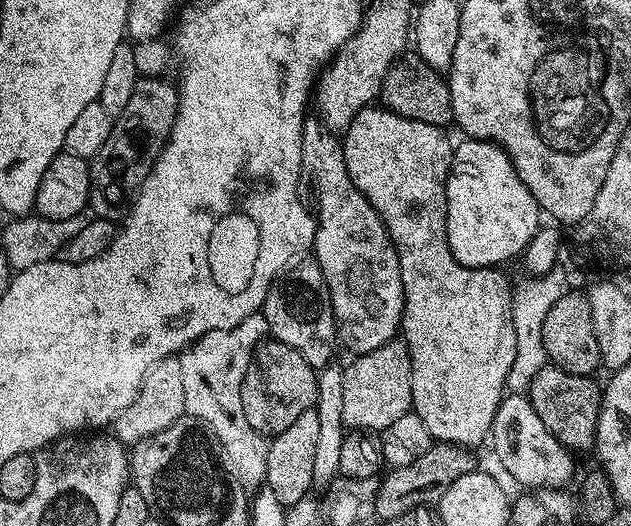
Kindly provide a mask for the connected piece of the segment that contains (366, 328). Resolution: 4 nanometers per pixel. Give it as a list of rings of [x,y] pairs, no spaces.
[[[314,116],[307,117],[302,124],[302,169],[309,181],[310,178],[314,181],[314,194],[318,197],[312,258],[324,272],[324,280],[330,289],[338,342],[346,345],[351,350],[351,355],[367,354],[380,348],[380,344],[395,341],[402,325],[404,286],[398,253],[388,236],[386,225],[380,220],[372,204],[368,204],[360,188],[352,184],[352,176],[348,176],[348,164],[344,164],[339,135]]]

